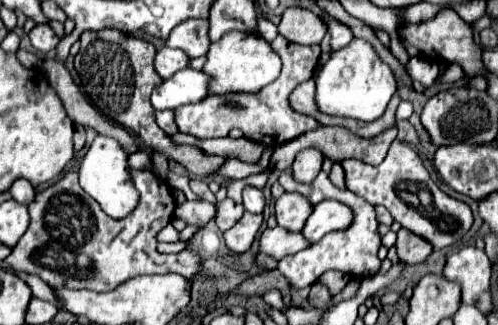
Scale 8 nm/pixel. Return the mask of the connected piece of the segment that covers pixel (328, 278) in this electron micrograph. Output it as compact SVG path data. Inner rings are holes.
M327 271L327 275L321 277L319 281L329 287L329 293L331 293L331 295L337 295L337 293L341 293L341 291L345 289L349 277L343 275L343 273L337 273L337 271Z

